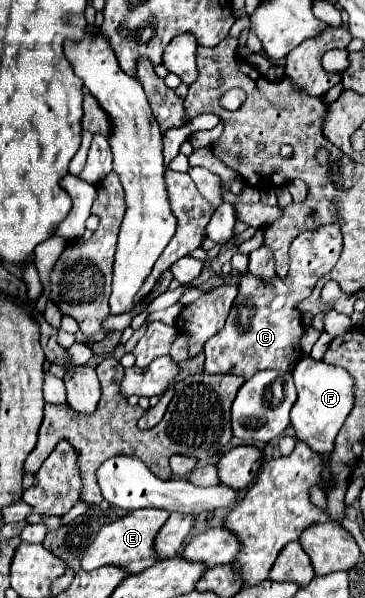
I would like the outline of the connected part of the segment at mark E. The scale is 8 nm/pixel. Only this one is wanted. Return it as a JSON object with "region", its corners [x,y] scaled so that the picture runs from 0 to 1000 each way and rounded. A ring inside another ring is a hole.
{"region":[[[375,851],[364,858],[348,858],[332,868],[310,871],[304,878],[282,878],[277,888],[266,891],[260,905],[227,925],[222,952],[249,955],[249,952],[288,948],[288,945],[310,945],[310,948],[342,952],[353,962],[408,952],[414,945],[430,941],[419,901],[430,895],[430,888],[447,881],[447,875],[458,871],[458,865],[463,865],[463,858],[447,851]]]}

